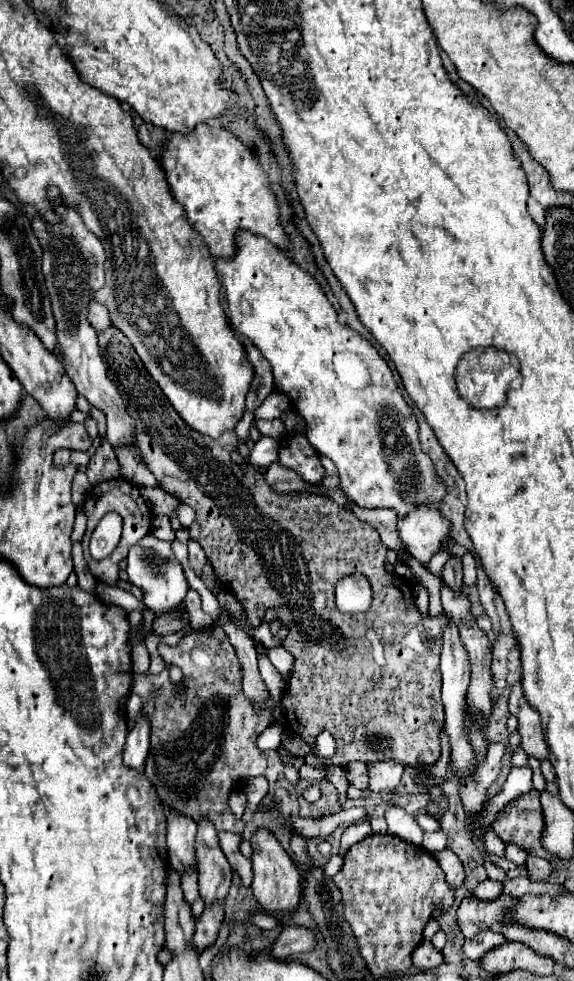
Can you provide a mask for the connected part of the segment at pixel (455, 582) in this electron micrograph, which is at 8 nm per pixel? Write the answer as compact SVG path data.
M450 558L450 560L444 564L440 576L444 578L444 582L446 582L454 592L460 592L460 588L462 588L462 562L460 562L460 558Z

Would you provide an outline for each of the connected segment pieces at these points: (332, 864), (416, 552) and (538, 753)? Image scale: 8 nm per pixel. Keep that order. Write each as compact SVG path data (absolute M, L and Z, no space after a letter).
M339 854L331 856L330 860L324 867L325 876L333 877L334 875L336 875L342 869L343 863L343 857Z
M424 504L414 506L408 516L398 518L396 530L404 550L424 564L428 564L430 556L438 552L438 546L450 538L450 522Z
M520 684L510 686L510 712L518 716L518 734L524 752L536 756L538 760L548 758L548 746L540 724L540 714L526 702Z

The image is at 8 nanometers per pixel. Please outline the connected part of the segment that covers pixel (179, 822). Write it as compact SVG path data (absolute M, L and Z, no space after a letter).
M168 810L166 816L166 846L168 846L168 862L180 874L192 866L196 860L194 856L194 836L196 836L196 822L190 816L176 814Z

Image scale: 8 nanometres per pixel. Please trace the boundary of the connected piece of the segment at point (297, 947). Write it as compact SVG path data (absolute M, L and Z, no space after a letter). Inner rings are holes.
M286 926L276 944L270 948L278 958L288 958L292 954L300 954L300 952L312 952L318 946L318 938L316 932L312 928L304 928L304 926Z

